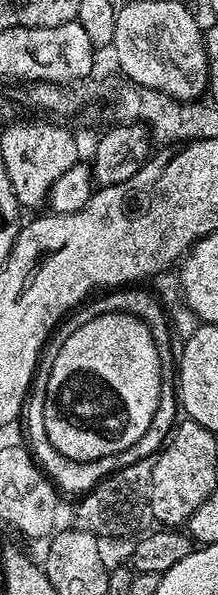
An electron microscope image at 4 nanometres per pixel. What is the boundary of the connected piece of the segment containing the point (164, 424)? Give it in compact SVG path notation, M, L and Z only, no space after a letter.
M36 374L31 378L31 386L25 401L25 420L27 416L27 436L31 439L29 443L29 451L35 457L40 468L47 474L47 479L55 485L60 493L77 492L76 494L86 494L96 485L102 482L108 475L121 470L132 464L133 457L147 457L152 454L153 449L158 450L163 447L165 441L170 437L176 423L177 415L181 405L177 395L177 380L174 375L164 375L161 382L161 398L157 402L157 414L153 414L153 422L149 426L145 439L138 440L135 445L126 452L118 452L112 456L105 458L97 458L89 462L77 462L65 458L65 454L61 454L61 450L57 450L53 446L53 442L49 442L49 438L45 434L45 422L43 421L43 394L45 391L45 380L42 375Z

